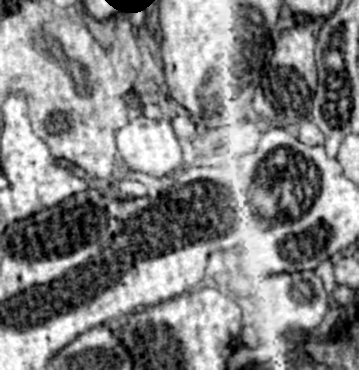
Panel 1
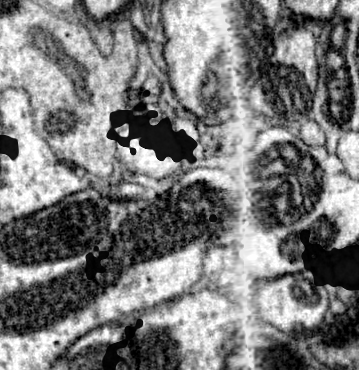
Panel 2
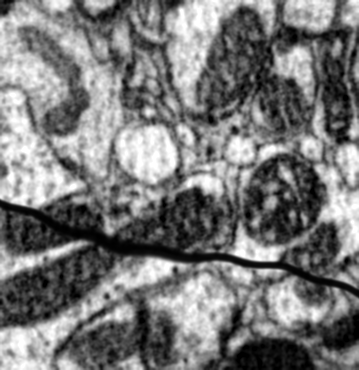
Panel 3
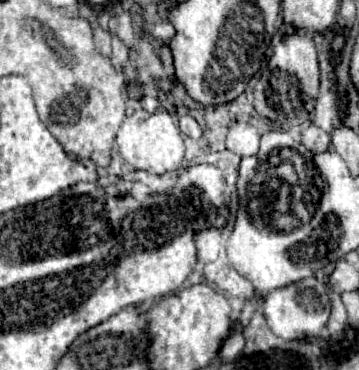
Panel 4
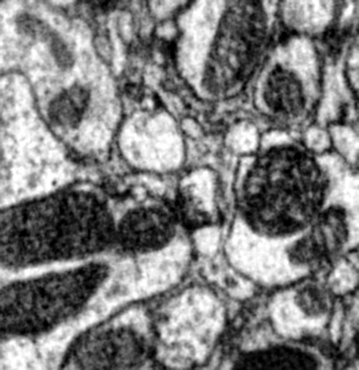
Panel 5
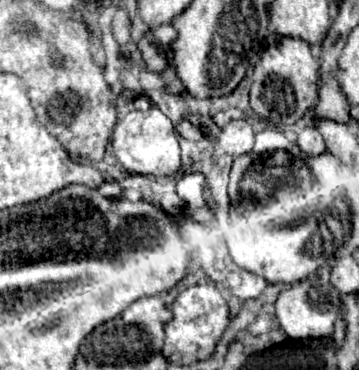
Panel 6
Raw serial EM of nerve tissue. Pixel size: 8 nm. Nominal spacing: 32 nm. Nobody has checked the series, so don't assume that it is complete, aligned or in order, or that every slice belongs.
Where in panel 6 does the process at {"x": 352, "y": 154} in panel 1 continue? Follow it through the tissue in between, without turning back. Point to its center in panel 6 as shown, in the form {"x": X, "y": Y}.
{"x": 340, "y": 140}

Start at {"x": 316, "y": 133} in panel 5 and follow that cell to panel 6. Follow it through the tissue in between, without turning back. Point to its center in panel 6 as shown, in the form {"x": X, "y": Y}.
{"x": 310, "y": 141}

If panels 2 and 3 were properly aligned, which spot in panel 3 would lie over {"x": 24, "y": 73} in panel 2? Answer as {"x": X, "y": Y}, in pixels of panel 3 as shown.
{"x": 20, "y": 76}

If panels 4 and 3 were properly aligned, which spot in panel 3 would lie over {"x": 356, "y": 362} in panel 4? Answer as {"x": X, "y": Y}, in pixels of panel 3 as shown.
{"x": 358, "y": 354}

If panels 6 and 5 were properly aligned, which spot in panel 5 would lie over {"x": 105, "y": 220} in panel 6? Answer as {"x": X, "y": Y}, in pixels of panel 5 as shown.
{"x": 110, "y": 218}

